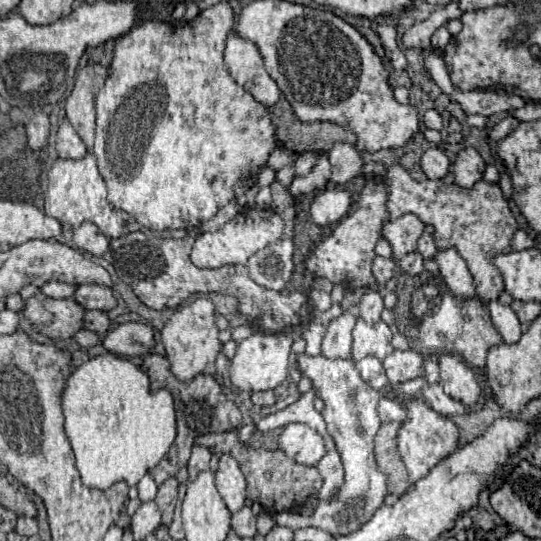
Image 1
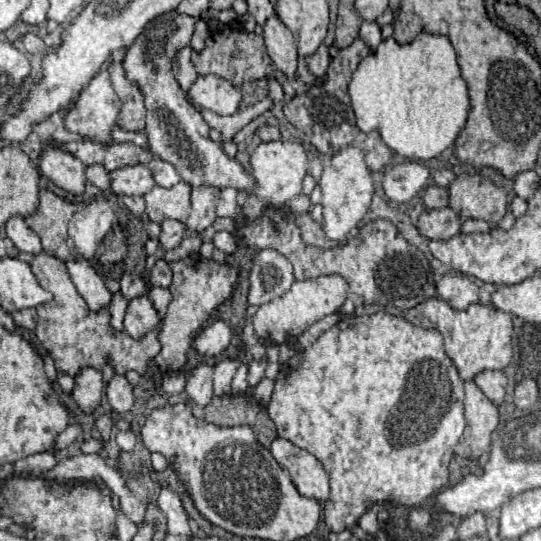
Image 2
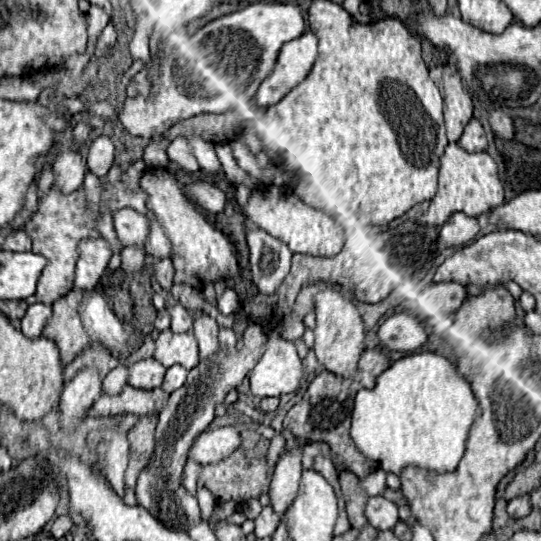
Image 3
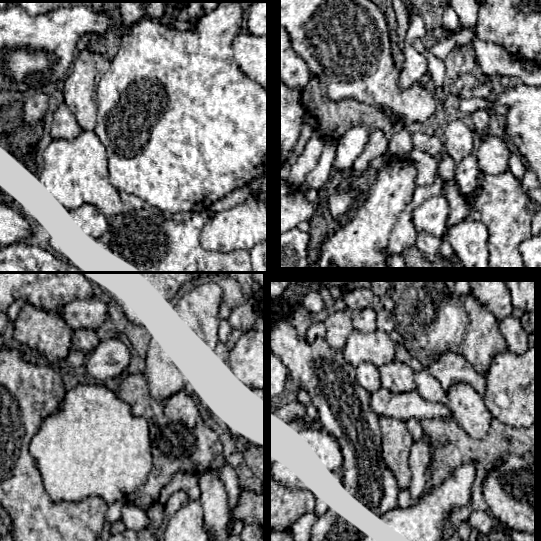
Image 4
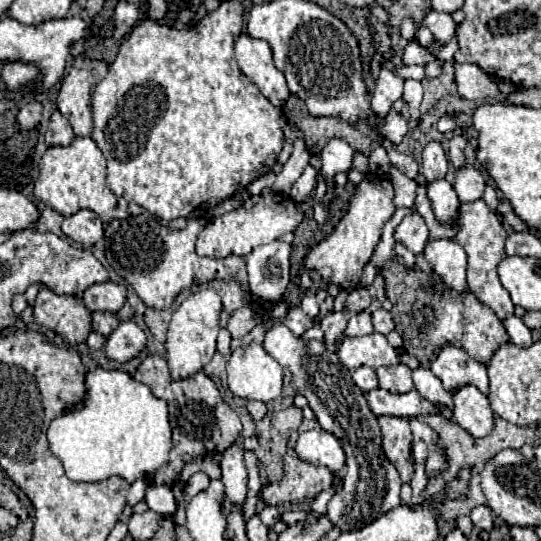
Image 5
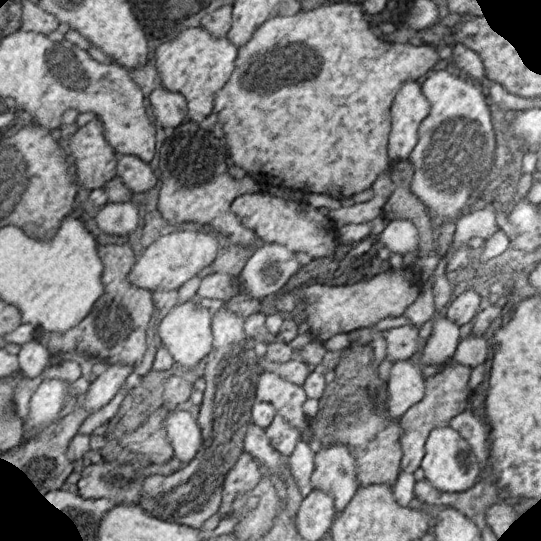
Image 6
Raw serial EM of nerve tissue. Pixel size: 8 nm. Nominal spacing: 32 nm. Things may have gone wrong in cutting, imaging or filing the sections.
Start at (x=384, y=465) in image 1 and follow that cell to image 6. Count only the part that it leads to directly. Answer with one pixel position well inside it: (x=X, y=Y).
(x=244, y=475)

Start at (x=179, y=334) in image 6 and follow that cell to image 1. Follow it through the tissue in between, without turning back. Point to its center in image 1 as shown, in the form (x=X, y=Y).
(x=261, y=365)

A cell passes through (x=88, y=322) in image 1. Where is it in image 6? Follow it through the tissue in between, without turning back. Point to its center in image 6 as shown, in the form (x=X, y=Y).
(x=118, y=193)

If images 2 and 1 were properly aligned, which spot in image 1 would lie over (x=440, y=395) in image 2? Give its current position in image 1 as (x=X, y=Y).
(x=114, y=136)

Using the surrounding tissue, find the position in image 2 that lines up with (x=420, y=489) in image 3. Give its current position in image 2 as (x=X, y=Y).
(x=412, y=22)

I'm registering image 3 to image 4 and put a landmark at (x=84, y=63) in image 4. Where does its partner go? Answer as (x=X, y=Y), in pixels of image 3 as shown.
(x=452, y=75)

